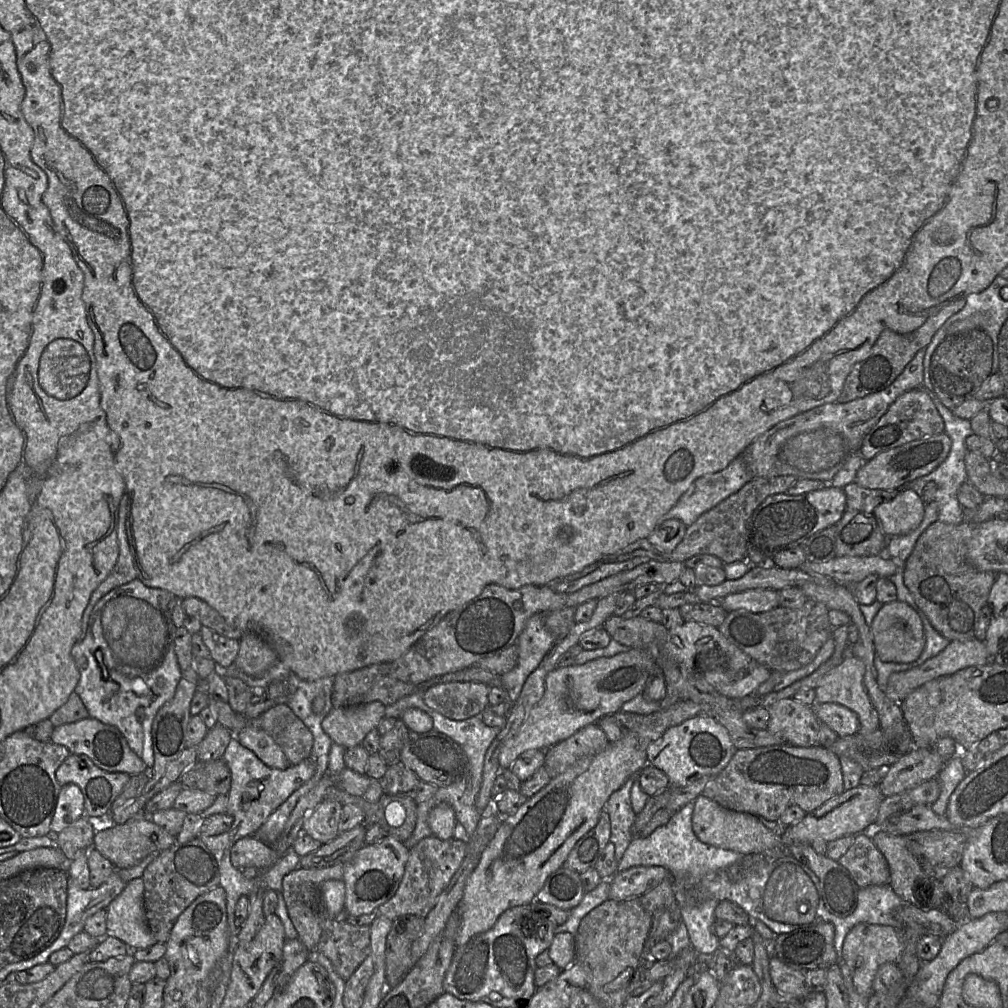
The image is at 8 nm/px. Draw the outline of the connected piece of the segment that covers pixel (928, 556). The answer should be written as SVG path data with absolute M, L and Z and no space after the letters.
M935 521L918 537L904 561L903 580L919 609L933 628L949 641L975 638L981 609L995 581L993 572L980 571L965 560L966 545L976 523Z

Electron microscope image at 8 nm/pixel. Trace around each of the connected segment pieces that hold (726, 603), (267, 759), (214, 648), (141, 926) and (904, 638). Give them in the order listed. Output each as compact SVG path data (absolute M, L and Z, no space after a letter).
M749 589L727 595L719 604L727 611L744 609L761 613L779 606L778 591L772 589Z
M247 726L232 734L232 738L251 750L268 767L284 770L291 765L282 749L262 729Z
M202 626L199 634L219 670L225 670L235 662L239 651L238 640L222 636L205 626Z
M135 878L106 908L108 934L124 942L131 950L147 948L157 941L145 919L144 882Z
M895 600L881 606L870 629L873 635L875 655L883 662L909 663L916 660L925 647L921 618L909 604Z

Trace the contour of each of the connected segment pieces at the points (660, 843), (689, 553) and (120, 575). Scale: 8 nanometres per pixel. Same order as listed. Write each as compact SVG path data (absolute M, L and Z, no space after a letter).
M694 801L687 803L673 813L665 825L658 827L649 836L635 836L619 861L618 872L639 866L661 866L670 871L677 882L680 882L679 893L682 893L685 890L683 887L685 879L690 879L690 886L693 886L702 879L715 876L737 864L742 859L742 854L705 844L697 838L692 829L694 805Z
M794 476L759 477L752 478L739 491L730 495L712 509L703 513L693 524L686 527L682 541L671 552L660 552L649 543L646 538L639 539L615 554L601 558L585 567L582 571L553 580L547 584L552 587L555 584L572 581L596 570L599 566L622 562L634 557L646 557L657 561L678 561L684 563L687 559L700 554L714 555L724 564L746 561L747 557L747 530L746 522L755 509L769 496L785 493L787 488L797 481Z
M126 492L120 502L120 518L117 521L116 531L119 544L119 555L111 573L93 591L89 603L82 617L82 635L88 628L90 614L96 603L109 591L127 584L137 578L134 557L126 533L127 495Z

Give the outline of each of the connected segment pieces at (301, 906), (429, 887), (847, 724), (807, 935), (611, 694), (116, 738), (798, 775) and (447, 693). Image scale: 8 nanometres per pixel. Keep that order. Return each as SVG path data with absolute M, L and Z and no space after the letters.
M337 864L331 867L319 869L297 868L282 880L282 895L286 904L288 915L298 933L298 938L310 951L317 951L317 945L321 937L323 922L326 919L322 912L319 886L327 880L342 880L344 865Z
M433 835L420 840L409 850L405 872L396 893L375 910L377 914L391 920L403 915L415 915L425 919L461 866L467 845L468 843L461 840L440 840Z
M814 703L817 719L834 731L838 737L857 734L860 728L856 713L836 703Z
M830 923L801 926L774 938L773 957L803 973L824 969L837 963L835 929Z
M631 648L611 657L601 657L582 665L556 668L551 671L545 679L542 698L531 708L517 734L504 741L499 753L501 770L510 770L516 759L527 750L546 750L586 726L597 723L601 717L614 715L621 711L620 709L625 702L644 691L646 681L656 666L657 663L651 654Z
M91 717L54 727L50 742L65 746L71 754L88 757L94 765L106 772L120 772L133 776L148 769L116 727Z
M783 744L736 750L724 770L706 785L701 794L729 810L750 813L768 821L778 821L789 806L797 805L805 813L810 813L843 791L843 776L837 755L819 745L796 747Z
M447 682L427 688L424 702L446 718L462 721L480 716L490 705L490 686L481 682Z

